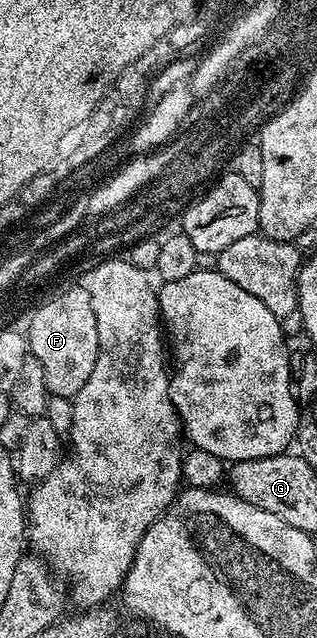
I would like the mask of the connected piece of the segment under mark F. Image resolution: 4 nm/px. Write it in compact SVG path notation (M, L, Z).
M75 285L73 292L59 296L58 301L33 306L34 313L28 317L30 324L29 356L40 359L44 367L44 383L51 396L73 398L88 383L92 367L98 358L98 332L94 314L91 313L92 300L86 301L86 294Z

